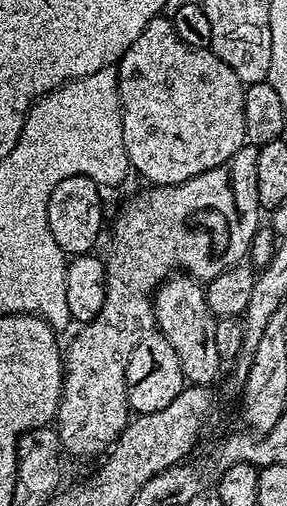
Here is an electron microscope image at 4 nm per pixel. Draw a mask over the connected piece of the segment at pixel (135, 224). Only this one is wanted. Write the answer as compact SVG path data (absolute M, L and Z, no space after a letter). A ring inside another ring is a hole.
M244 145L241 147L240 150L237 152L233 152L233 156L230 160L227 161L224 166L218 166L217 168L209 168L209 172L201 172L201 176L193 176L189 181L181 183L179 186L157 186L152 185L150 188L151 190L143 190L140 194L135 194L132 196L131 199L128 200L127 203L124 204L123 208L120 210L119 215L115 218L115 223L110 223L109 226L109 234L111 230L111 247L108 248L107 254L105 253L105 271L107 277L107 283L105 284L105 300L101 304L101 308L97 312L97 316L92 319L91 322L80 325L78 328L79 335L76 336L75 339L72 340L71 343L66 343L65 349L62 351L62 365L63 365L63 394L59 397L59 407L57 408L57 412L55 413L53 419L53 426L56 430L59 431L59 438L60 444L62 446L62 453L64 455L72 454L75 458L95 458L98 456L99 453L102 455L104 451L108 449L115 441L118 440L119 434L125 427L127 427L129 421L129 407L127 404L127 369L129 368L129 356L133 356L133 348L137 348L137 344L141 344L141 340L145 340L145 336L149 333L152 333L156 329L155 324L155 304L154 304L154 296L155 291L159 289L160 286L163 285L164 282L167 281L168 278L172 277L173 272L182 272L184 274L191 275L192 278L198 278L200 280L210 280L212 278L216 278L218 274L221 272L225 272L230 266L237 266L240 265L248 257L250 248L251 248L251 241L253 240L253 236L259 231L261 225L261 219L259 219L259 214L261 215L261 207L259 201L257 200L257 156L259 155L259 147L258 146L249 146Z

